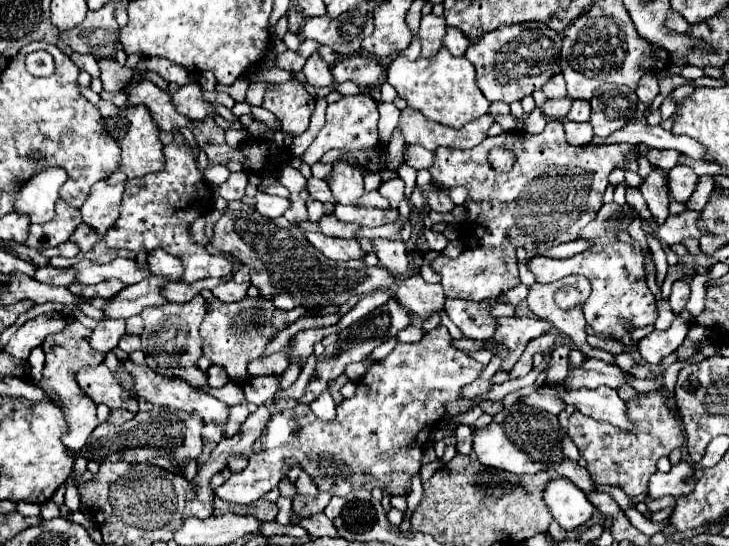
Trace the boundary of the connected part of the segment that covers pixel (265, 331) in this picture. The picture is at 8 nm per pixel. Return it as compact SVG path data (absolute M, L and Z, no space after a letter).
M202 290L200 292L210 304L212 304L212 312L206 314L202 326L200 326L200 336L204 340L204 356L208 356L212 360L212 364L222 364L228 372L228 376L238 382L244 384L246 382L246 364L248 360L260 358L266 344L270 342L270 338L286 328L288 324L296 322L300 316L306 314L306 310L302 306L292 308L292 310L280 310L276 306L272 306L272 302L264 300L264 298L242 298L240 302L234 304L220 304L216 302L216 298L212 298L210 290Z

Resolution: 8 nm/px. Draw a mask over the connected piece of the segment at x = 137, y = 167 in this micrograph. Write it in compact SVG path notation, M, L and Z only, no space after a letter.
M126 106L124 114L118 114L114 118L102 118L104 122L104 130L118 140L120 148L122 148L122 160L120 166L108 176L108 184L118 184L118 182L126 182L138 176L146 176L150 172L160 172L164 170L164 156L162 156L162 142L158 138L158 126L154 126L152 116L148 114L148 110L144 110L144 106Z

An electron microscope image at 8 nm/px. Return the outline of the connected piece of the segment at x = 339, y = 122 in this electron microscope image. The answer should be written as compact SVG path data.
M368 94L342 96L340 100L328 104L326 124L322 132L316 136L316 140L302 154L304 162L316 164L328 150L368 150L368 148L380 146L376 122L378 122L378 108L376 108L376 102Z

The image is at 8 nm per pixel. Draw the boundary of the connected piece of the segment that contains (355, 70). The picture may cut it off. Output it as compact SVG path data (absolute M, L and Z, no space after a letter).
M350 56L342 58L332 68L336 84L340 82L354 82L358 86L380 86L386 80L386 70L382 64L376 62L376 58L364 58L364 56Z

